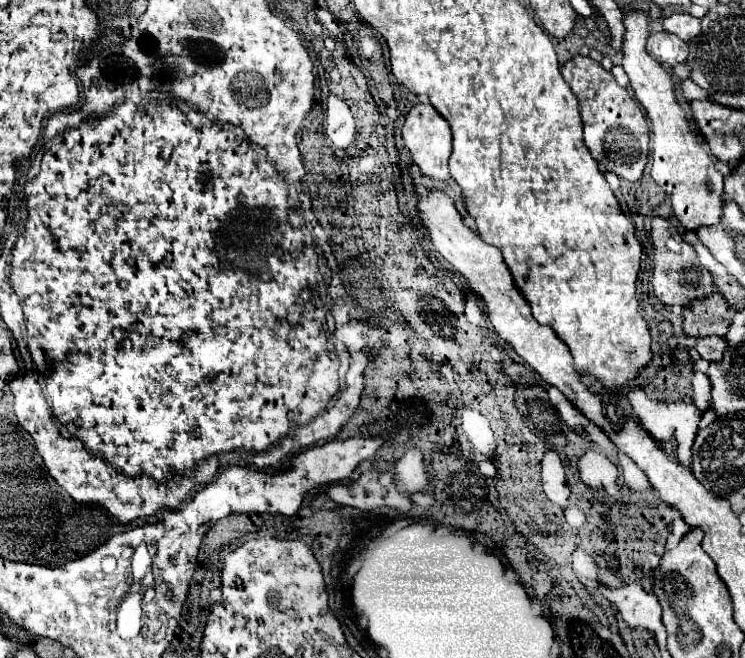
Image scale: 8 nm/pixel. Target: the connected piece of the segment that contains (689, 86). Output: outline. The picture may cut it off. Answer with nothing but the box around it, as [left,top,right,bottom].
[683,80,711,100]

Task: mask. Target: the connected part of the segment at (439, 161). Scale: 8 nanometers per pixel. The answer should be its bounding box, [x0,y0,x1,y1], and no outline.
[403,104,451,182]

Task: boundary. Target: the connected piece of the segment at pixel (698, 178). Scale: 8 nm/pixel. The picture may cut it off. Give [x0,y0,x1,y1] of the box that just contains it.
[621,10,723,230]

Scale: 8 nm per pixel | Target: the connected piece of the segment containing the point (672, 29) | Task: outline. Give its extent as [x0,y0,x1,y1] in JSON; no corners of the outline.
[663,12,701,42]

